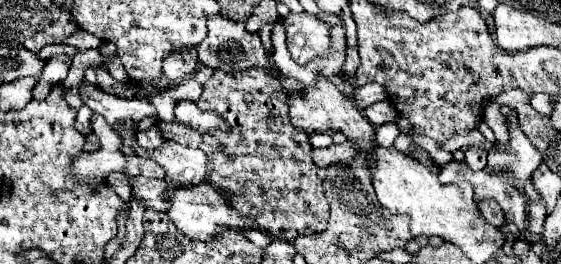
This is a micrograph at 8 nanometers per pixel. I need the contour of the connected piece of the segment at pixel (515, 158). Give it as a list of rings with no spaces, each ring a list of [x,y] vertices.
[[[511,110],[511,114],[505,116],[507,128],[509,128],[509,142],[507,148],[499,148],[493,144],[489,148],[489,168],[491,170],[507,170],[513,178],[529,180],[533,170],[541,164],[541,152],[529,142],[529,138],[519,128],[517,112]]]

